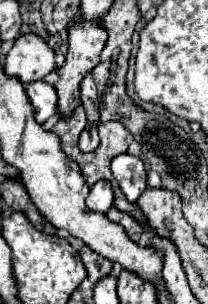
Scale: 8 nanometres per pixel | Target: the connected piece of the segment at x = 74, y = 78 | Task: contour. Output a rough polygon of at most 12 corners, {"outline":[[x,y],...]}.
{"outline":[[100,22],[68,26],[54,84],[60,116],[80,106],[80,82],[106,44]]}

